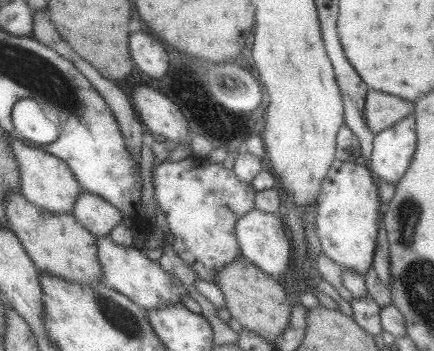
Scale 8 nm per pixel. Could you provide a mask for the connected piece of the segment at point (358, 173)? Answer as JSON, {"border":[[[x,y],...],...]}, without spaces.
{"border":[[[334,159],[320,183],[320,190],[316,197],[317,215],[314,225],[321,247],[320,253],[337,263],[341,269],[351,269],[351,271],[357,271],[359,275],[364,276],[372,265],[378,230],[379,207],[382,206],[379,202],[377,185],[373,183],[366,166],[355,164],[354,161]]]}

